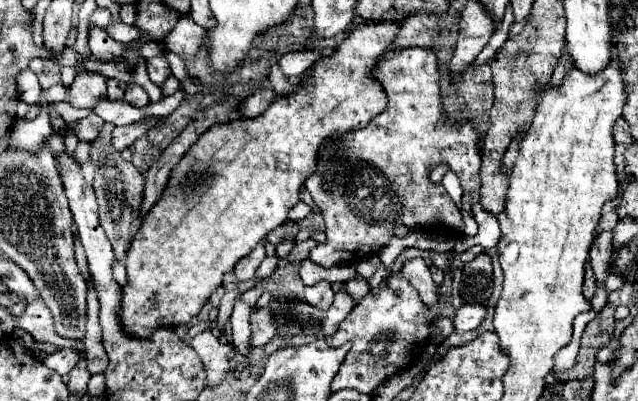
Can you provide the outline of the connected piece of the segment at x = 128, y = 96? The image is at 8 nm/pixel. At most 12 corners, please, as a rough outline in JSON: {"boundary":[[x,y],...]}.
{"boundary":[[127,85],[125,101],[133,107],[147,107],[149,97],[141,85]]}

